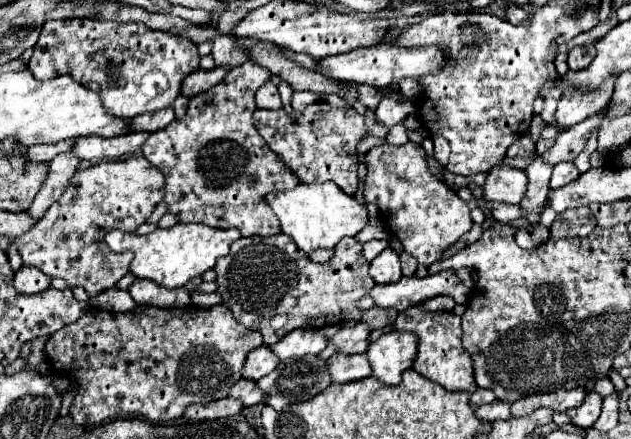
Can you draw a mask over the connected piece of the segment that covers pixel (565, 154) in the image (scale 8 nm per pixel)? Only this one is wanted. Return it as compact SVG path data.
M601 113L591 115L591 117L587 117L585 121L581 121L579 125L567 129L567 131L561 131L559 137L557 137L557 141L553 143L553 147L549 147L549 149L541 155L543 163L547 163L547 165L553 167L553 165L557 165L557 163L573 161L573 159L585 149L585 143L587 143L587 139L589 139L591 131L597 129L599 117L601 117Z

